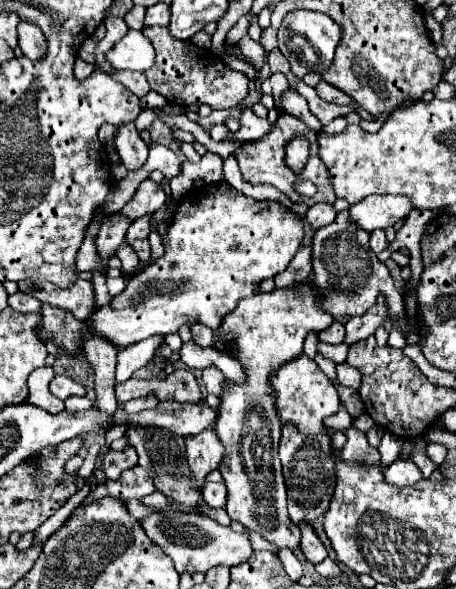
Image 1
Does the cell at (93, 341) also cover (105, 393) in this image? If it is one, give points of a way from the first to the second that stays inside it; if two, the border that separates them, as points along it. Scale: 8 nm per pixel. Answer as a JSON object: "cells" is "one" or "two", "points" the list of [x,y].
{"cells":"one","points":[[101,354]]}

